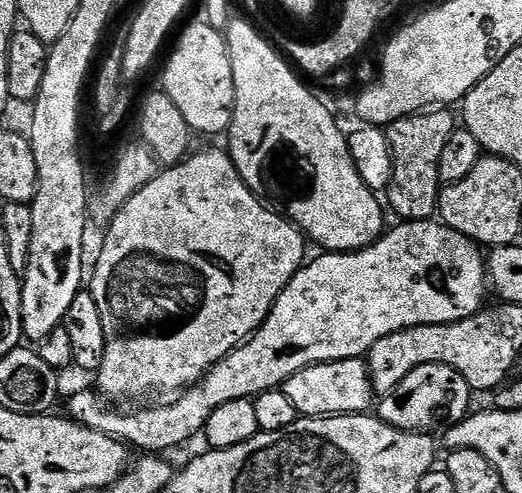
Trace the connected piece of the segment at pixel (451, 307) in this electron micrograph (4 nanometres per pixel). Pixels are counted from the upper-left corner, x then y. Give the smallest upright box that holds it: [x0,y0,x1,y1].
[69,219,488,453]

